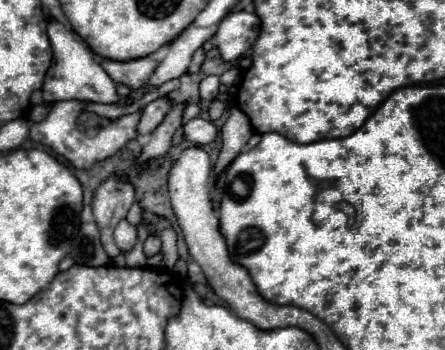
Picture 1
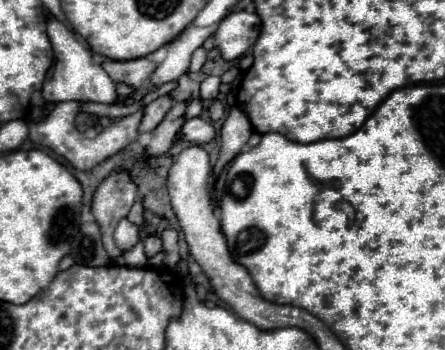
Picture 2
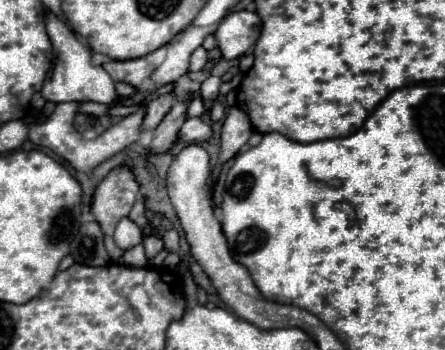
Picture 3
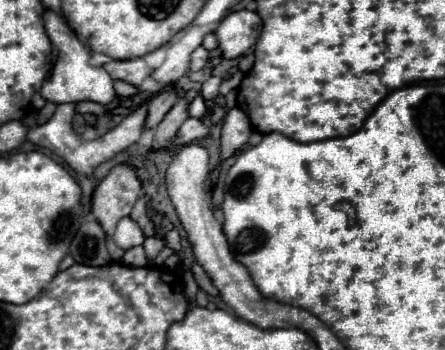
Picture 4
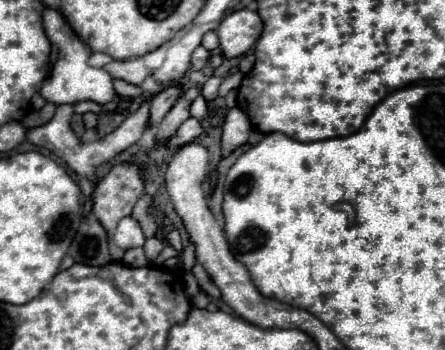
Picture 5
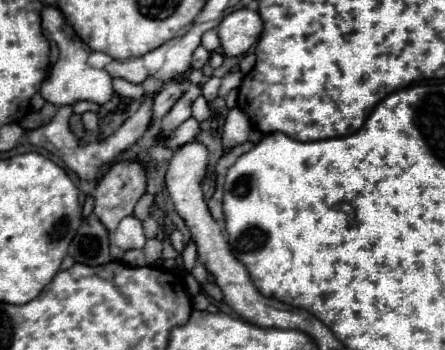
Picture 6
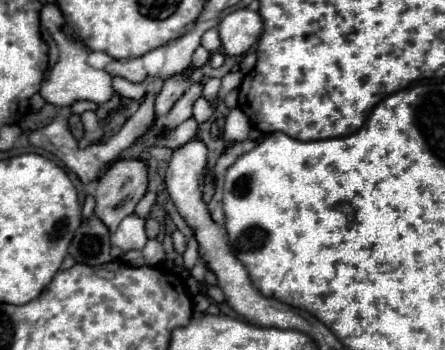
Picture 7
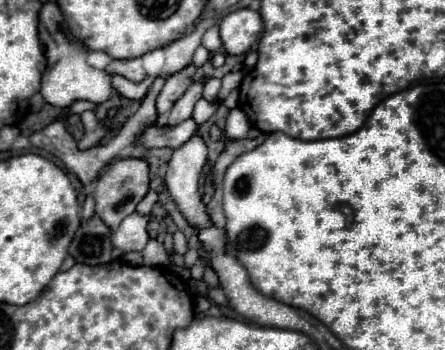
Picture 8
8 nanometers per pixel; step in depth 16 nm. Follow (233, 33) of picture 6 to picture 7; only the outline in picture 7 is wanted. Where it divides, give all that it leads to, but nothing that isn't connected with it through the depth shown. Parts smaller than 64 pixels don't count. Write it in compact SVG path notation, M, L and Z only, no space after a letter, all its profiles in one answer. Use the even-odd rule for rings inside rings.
M248 8L234 10L220 20L218 34L226 56L242 56L258 42L262 34L262 18Z

